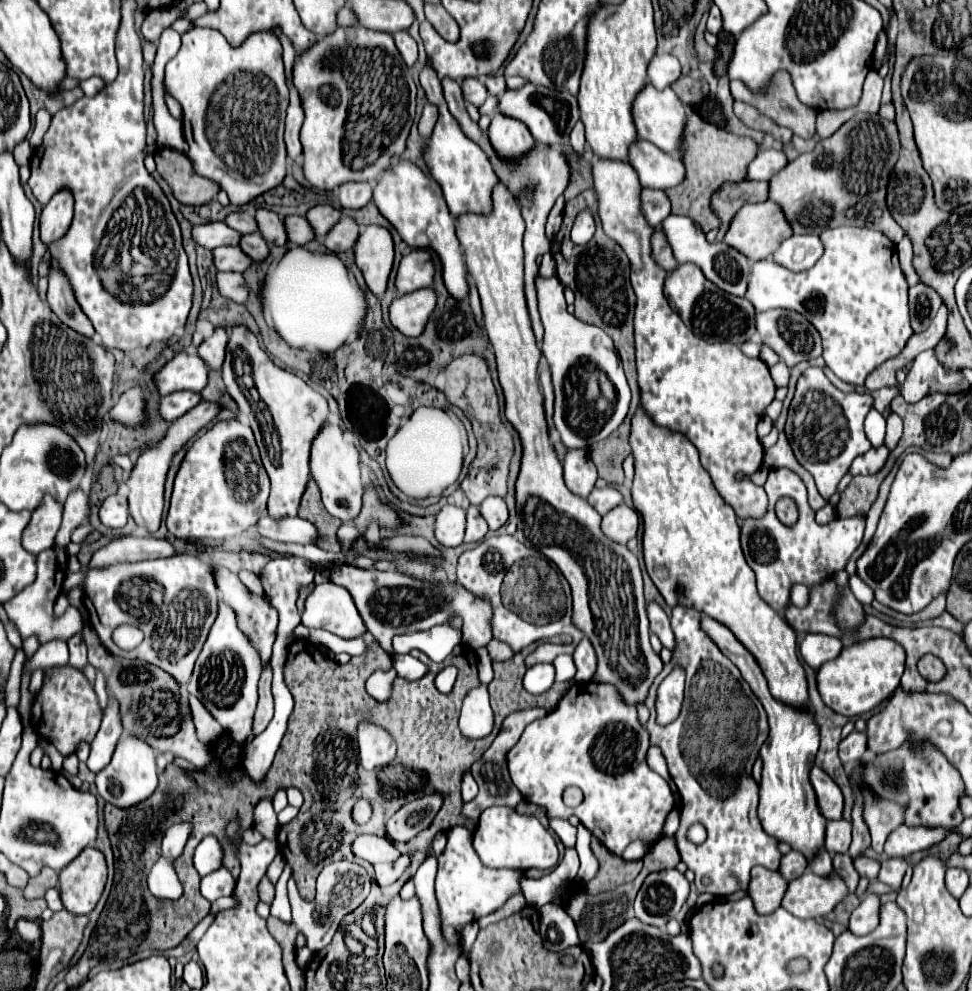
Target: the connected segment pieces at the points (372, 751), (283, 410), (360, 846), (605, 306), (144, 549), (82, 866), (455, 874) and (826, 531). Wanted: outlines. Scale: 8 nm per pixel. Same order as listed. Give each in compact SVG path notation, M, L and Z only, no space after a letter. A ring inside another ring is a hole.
M358 723L358 757L364 769L386 767L396 757L396 743L376 723Z
M234 327L232 335L230 335L230 341L228 341L228 355L226 355L226 361L224 361L224 367L222 367L222 379L226 383L226 391L236 401L236 405L248 405L248 403L244 403L246 397L242 395L242 391L240 391L238 383L236 383L234 369L232 369L234 351L236 349L244 351L248 355L248 359L250 359L254 385L258 387L260 399L266 403L266 407L268 407L268 411L272 415L274 431L276 431L278 445L280 445L280 455L270 453L266 443L264 443L260 423L258 421L252 423L254 435L256 435L256 443L260 447L260 455L262 455L262 461L264 461L264 469L266 469L266 473L268 473L268 477L272 481L272 491L270 491L270 499L268 499L268 513L274 515L274 519L278 519L278 515L298 515L298 505L300 505L302 493L304 493L304 489L306 489L306 485L310 481L310 465L308 465L310 447L312 447L312 441L316 439L316 435L320 433L320 429L328 421L328 415L330 415L328 403L320 393L316 393L298 375L294 375L290 371L284 371L278 365L274 365L268 359L268 355L260 349L258 339L254 335L250 335L244 327ZM302 423L306 423L306 429L304 429Z
M360 835L352 844L352 852L358 857L369 861L375 870L375 881L380 887L394 883L400 878L403 872L411 863L410 857L401 857L400 852L387 837L379 837L375 835Z
M592 189L582 191L578 197L570 199L564 207L564 223L560 231L552 239L552 257L556 261L556 275L562 281L562 285L572 287L576 293L576 317L584 323L594 323L602 331L606 331L614 347L622 359L624 371L628 381L632 381L636 389L636 363L634 363L634 335L632 335L632 319L634 319L634 305L636 305L636 295L630 285L630 263L622 247L610 239L604 231L602 225L596 221L596 233L586 245L574 245L570 241L570 229L576 219L576 215L584 209L594 211L596 209L596 195Z
M154 535L146 537L120 537L112 539L106 547L98 549L86 567L106 567L120 561L144 561L176 555L174 545L168 539L156 539Z
M84 847L82 853L58 875L64 909L74 915L88 915L104 891L106 875L108 869L104 855L94 847Z
M458 825L448 831L448 845L438 857L438 877L436 877L436 897L442 913L442 927L448 939L460 941L462 925L480 919L504 905L504 901L520 891L518 879L524 873L510 869L490 869L482 865L478 853L472 847L472 833Z
M772 469L768 473L768 481L764 485L768 495L768 509L760 519L744 519L740 527L740 541L742 551L756 573L756 587L760 597L778 613L784 611L786 603L790 603L790 587L794 583L802 583L812 587L814 583L822 583L828 575L844 569L848 557L860 545L864 535L864 517L850 517L850 519L834 519L828 525L818 525L814 521L814 511L806 499L806 487L802 479L792 473L790 469ZM780 497L792 497L798 505L800 519L796 525L786 527L778 521L774 513L774 503Z

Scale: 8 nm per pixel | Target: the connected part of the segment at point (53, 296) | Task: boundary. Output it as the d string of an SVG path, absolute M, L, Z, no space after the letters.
M50 265L48 271L48 303L50 309L62 319L62 323L74 327L74 331L82 335L94 335L94 327L90 319L82 313L70 287L70 281L66 279L64 271L60 271L56 265Z

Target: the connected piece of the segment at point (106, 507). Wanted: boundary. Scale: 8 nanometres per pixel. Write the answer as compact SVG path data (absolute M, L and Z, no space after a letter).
M110 495L106 497L106 501L100 507L100 521L106 527L118 529L124 527L128 519L128 501L124 495Z

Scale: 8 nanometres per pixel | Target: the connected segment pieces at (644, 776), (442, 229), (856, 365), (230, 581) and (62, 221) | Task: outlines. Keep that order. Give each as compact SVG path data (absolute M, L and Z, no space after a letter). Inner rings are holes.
M590 681L574 683L554 711L532 721L524 729L520 741L506 753L506 763L512 783L526 801L546 807L548 817L568 819L568 815L576 815L582 825L592 831L592 835L598 837L614 855L622 855L624 849L636 839L650 843L656 841L668 813L674 807L674 795L668 783L646 765L648 747L648 731L640 725L636 707L626 707L626 703L618 699L618 691L614 691L614 687ZM568 785L576 785L584 791L582 805L568 809L562 803L562 791Z
M400 161L396 167L388 169L380 183L374 189L374 201L380 209L380 213L392 223L392 227L398 231L402 241L414 249L432 249L440 257L442 263L442 279L446 285L446 291L452 299L464 301L468 297L468 277L464 267L464 257L460 243L456 239L454 219L446 207L446 201L442 199L442 189L434 179L424 175L414 163Z
M836 227L826 229L820 235L824 243L824 255L810 271L792 273L786 267L778 267L772 259L762 259L752 263L746 299L754 305L756 311L768 309L792 309L800 311L818 327L824 341L824 361L846 383L864 385L864 379L886 359L898 355L906 341L910 339L910 315L908 315L908 285L904 273L898 265L898 257L894 255L894 243L880 231L872 231L866 227Z
M216 567L214 569L214 575L216 575L216 583L218 583L218 593L222 597L222 601L232 607L232 611L236 613L238 617L238 627L240 631L252 641L254 649L258 651L260 655L260 661L262 661L262 669L270 663L270 655L272 655L272 645L274 645L274 639L276 639L276 625L278 625L278 613L274 611L274 607L270 605L270 601L250 593L246 589L246 585L238 579L236 573L224 569L224 567Z
M60 189L48 205L42 209L40 215L40 235L44 243L54 243L62 239L72 223L72 211L74 211L74 197L68 189Z

